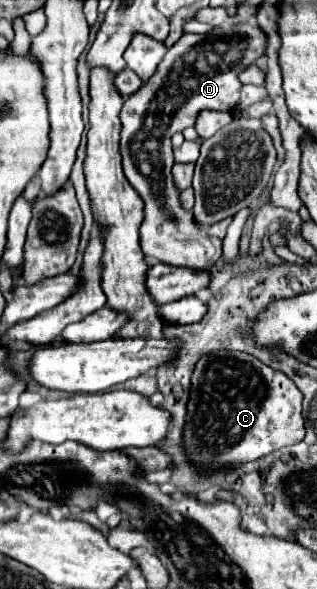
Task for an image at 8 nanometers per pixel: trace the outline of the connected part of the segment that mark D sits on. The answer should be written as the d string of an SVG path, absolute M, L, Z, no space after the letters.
M237 24L237 26L219 26L209 34L183 34L165 54L153 78L141 86L133 96L129 96L121 108L121 156L123 156L123 172L129 184L139 192L145 202L145 220L141 224L141 250L147 258L161 260L171 266L195 268L195 270L213 270L213 266L221 258L221 240L217 236L207 236L197 222L193 220L193 212L185 210L179 200L179 190L175 186L171 168L173 168L173 132L181 132L189 126L195 126L199 112L203 110L221 110L229 112L239 102L241 82L237 74L253 64L257 58L265 54L265 34L257 24Z

